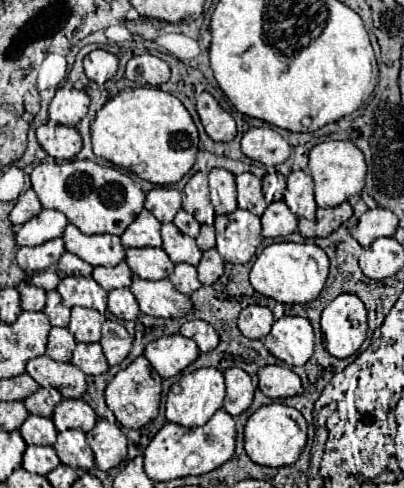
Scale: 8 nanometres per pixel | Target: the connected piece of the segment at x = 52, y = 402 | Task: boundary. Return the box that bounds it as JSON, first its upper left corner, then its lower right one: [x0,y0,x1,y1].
[24,388,62,416]

